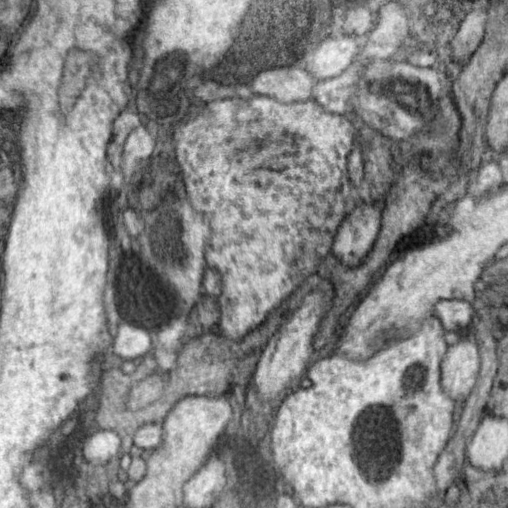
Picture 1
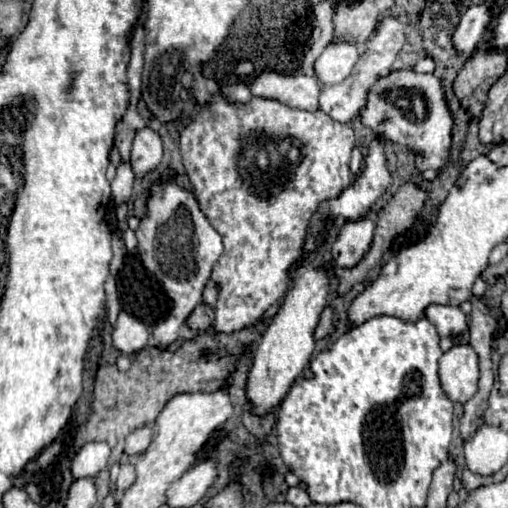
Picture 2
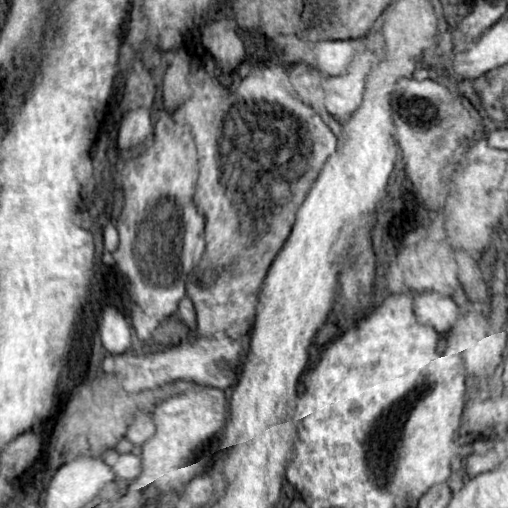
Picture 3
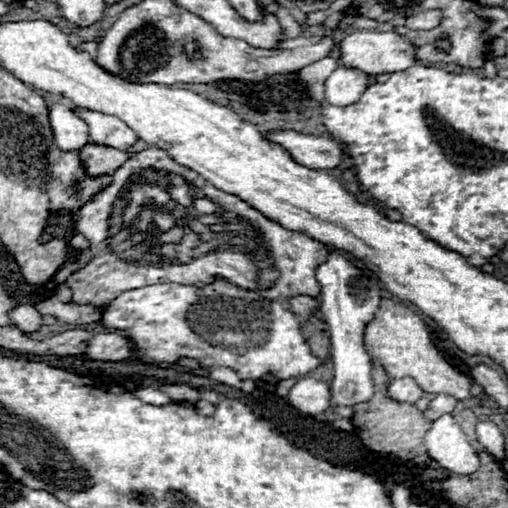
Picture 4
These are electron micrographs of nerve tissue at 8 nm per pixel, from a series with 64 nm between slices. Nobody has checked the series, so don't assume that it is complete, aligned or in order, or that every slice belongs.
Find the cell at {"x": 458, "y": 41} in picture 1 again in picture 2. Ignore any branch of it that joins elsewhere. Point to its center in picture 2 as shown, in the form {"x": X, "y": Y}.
{"x": 476, "y": 22}

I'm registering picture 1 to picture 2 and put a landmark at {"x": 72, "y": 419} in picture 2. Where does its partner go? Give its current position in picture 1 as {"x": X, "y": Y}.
{"x": 80, "y": 409}

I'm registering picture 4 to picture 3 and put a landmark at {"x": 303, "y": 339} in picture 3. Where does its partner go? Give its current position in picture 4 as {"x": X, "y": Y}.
{"x": 349, "y": 203}

